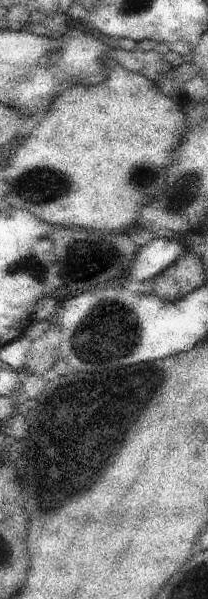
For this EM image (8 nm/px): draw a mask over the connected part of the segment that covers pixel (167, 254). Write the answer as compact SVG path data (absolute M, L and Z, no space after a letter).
M155 237L139 247L136 259L130 265L129 281L148 281L160 275L189 249L181 241Z

